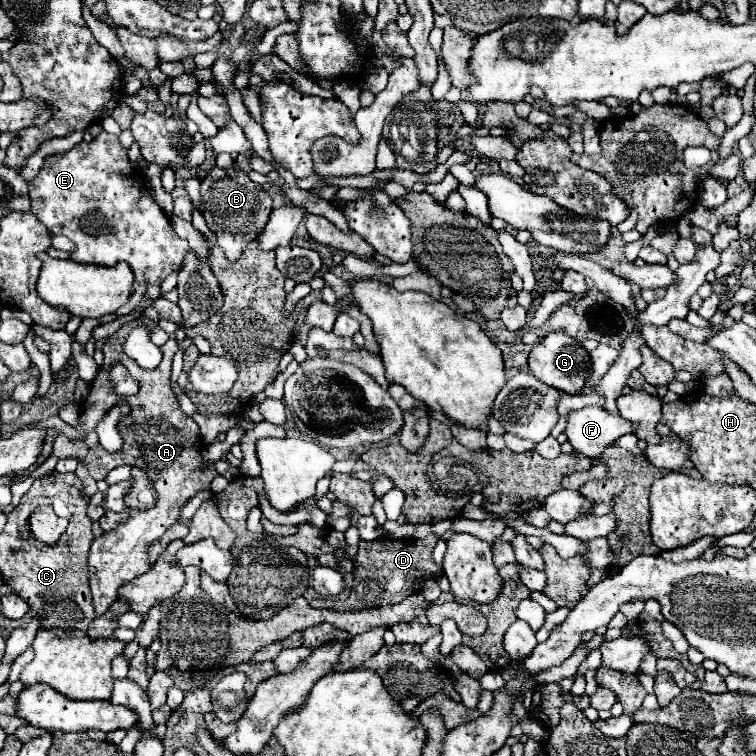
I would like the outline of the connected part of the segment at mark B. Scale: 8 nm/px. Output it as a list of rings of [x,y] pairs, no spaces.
[[[238,156],[238,160],[234,162],[234,170],[222,170],[222,168],[214,168],[206,178],[202,178],[202,202],[204,202],[204,218],[206,224],[212,232],[216,232],[218,236],[218,246],[224,250],[228,260],[238,260],[244,246],[254,240],[262,230],[264,224],[268,222],[268,216],[272,212],[272,198],[270,194],[262,188],[256,186],[246,172],[252,170],[248,158]]]

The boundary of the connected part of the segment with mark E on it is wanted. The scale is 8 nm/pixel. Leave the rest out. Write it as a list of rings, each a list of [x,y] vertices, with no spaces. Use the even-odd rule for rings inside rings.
[[[102,132],[90,144],[80,142],[68,152],[46,156],[44,166],[40,168],[38,176],[28,184],[28,188],[32,200],[30,212],[52,234],[62,234],[76,244],[76,250],[72,252],[72,260],[76,262],[114,266],[116,262],[124,260],[130,264],[138,282],[148,280],[148,284],[154,284],[154,282],[162,282],[184,260],[188,242],[182,240],[172,230],[168,216],[162,212],[162,208],[154,202],[154,198],[146,190],[144,176],[140,174],[140,170],[130,166],[126,150],[118,142],[118,136]]]

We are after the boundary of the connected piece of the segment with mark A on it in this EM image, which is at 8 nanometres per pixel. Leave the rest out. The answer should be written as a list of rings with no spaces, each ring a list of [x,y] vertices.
[[[136,318],[136,320],[132,320],[132,322],[126,322],[126,324],[124,324],[122,328],[118,328],[112,336],[106,338],[104,348],[102,348],[102,352],[104,352],[104,364],[102,364],[98,376],[96,376],[94,382],[92,382],[90,396],[86,398],[86,402],[84,402],[84,406],[82,406],[80,426],[76,428],[76,430],[80,432],[80,436],[84,436],[86,430],[94,430],[94,428],[96,428],[96,422],[106,414],[106,410],[110,410],[114,404],[118,404],[118,402],[122,400],[120,396],[116,396],[116,394],[112,392],[112,386],[110,386],[110,380],[108,380],[108,370],[110,370],[110,366],[116,364],[116,362],[122,362],[122,364],[128,368],[128,372],[140,382],[140,394],[138,394],[138,396],[126,398],[126,402],[130,404],[132,412],[130,412],[130,416],[122,418],[122,422],[120,422],[120,426],[118,426],[118,428],[120,428],[120,434],[122,434],[122,438],[124,438],[124,448],[118,450],[118,452],[114,452],[114,454],[110,454],[110,452],[106,452],[102,446],[98,446],[98,448],[88,448],[88,446],[84,444],[84,440],[72,442],[72,440],[68,440],[66,436],[58,436],[56,442],[54,442],[54,454],[56,454],[56,458],[60,458],[60,460],[62,460],[62,458],[76,458],[78,462],[82,462],[82,464],[88,468],[88,472],[90,472],[90,476],[92,476],[94,480],[102,480],[110,470],[114,470],[114,468],[120,466],[120,464],[130,464],[130,466],[142,468],[142,470],[148,474],[148,478],[152,480],[152,484],[154,484],[154,488],[156,488],[156,492],[158,492],[158,502],[156,502],[154,508],[150,508],[150,510],[132,510],[132,508],[128,508],[130,518],[128,518],[126,522],[122,522],[116,530],[106,532],[106,534],[102,534],[100,538],[96,538],[96,540],[92,542],[90,556],[88,556],[88,570],[90,570],[88,584],[90,584],[90,590],[92,590],[92,604],[94,604],[96,616],[102,616],[102,614],[114,604],[114,600],[118,598],[118,588],[120,588],[120,586],[124,586],[128,580],[134,580],[136,576],[140,576],[140,574],[144,574],[144,572],[148,570],[148,546],[150,546],[154,540],[158,540],[158,538],[178,520],[180,508],[182,508],[190,498],[194,498],[200,490],[210,488],[210,482],[218,476],[218,472],[214,470],[214,464],[208,464],[206,468],[200,468],[200,464],[202,464],[202,446],[204,446],[204,444],[202,444],[202,436],[200,436],[200,430],[198,430],[198,426],[180,410],[180,404],[178,404],[178,400],[176,400],[176,396],[174,396],[174,392],[172,392],[172,386],[170,386],[172,358],[174,358],[174,354],[176,354],[176,350],[178,350],[176,340],[170,338],[170,340],[162,346],[162,362],[160,362],[160,366],[154,368],[154,370],[140,368],[132,358],[126,356],[126,352],[124,352],[124,348],[122,348],[122,338],[124,338],[124,342],[126,342],[130,330],[142,326],[142,322],[146,322],[146,328],[150,328],[150,320],[146,320],[146,318]]]

